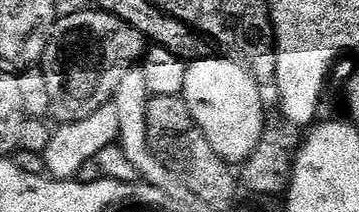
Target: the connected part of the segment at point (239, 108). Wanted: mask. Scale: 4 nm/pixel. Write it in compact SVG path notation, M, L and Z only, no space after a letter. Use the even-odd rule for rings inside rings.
M210 56L192 59L187 65L187 80L183 80L183 92L187 108L199 124L203 136L211 148L219 152L224 162L243 164L255 152L259 136L267 125L267 108L259 100L259 88L246 66L229 56Z

